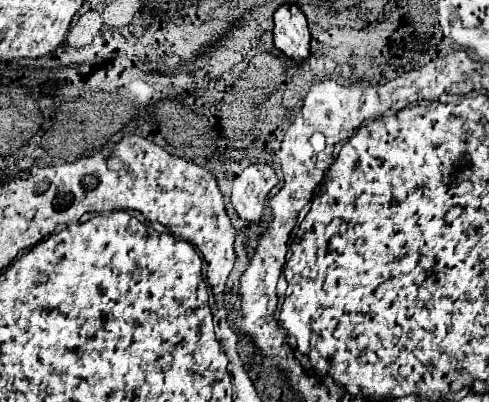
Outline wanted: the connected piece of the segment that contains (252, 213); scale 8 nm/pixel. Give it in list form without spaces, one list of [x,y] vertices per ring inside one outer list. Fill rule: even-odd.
[[[251,164],[233,182],[231,204],[239,218],[259,222],[263,216],[265,200],[277,184],[275,170],[269,164]]]

